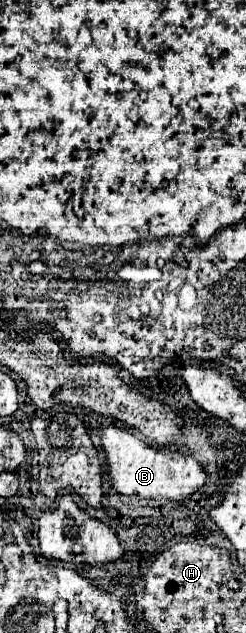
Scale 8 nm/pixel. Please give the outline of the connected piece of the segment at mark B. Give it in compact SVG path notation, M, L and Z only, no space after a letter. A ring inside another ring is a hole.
M115 425L107 427L101 435L103 451L109 465L109 483L115 493L127 497L155 499L155 501L187 501L205 483L203 467L181 451L159 451L141 443L127 429Z

